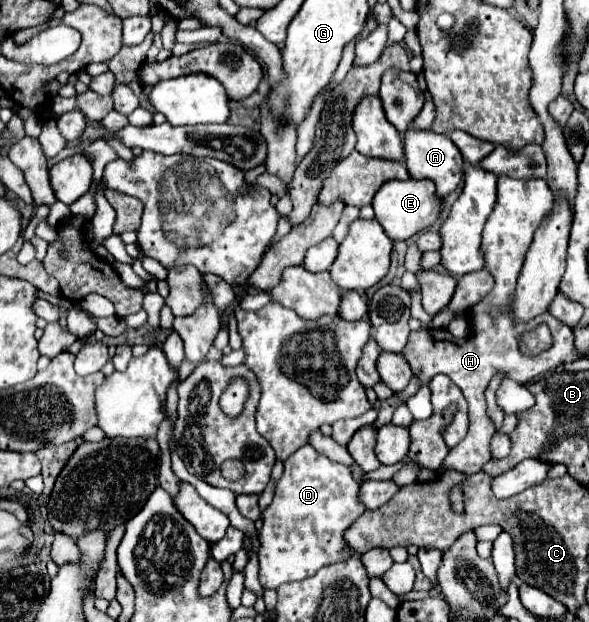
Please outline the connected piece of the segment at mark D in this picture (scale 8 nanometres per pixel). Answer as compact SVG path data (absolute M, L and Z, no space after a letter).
M305 445L297 449L287 461L285 461L285 473L281 481L277 483L273 503L263 511L263 529L259 531L261 537L261 549L259 549L259 581L263 589L277 589L283 583L289 581L301 581L311 575L315 575L323 565L343 561L351 557L353 553L347 551L347 545L343 541L343 533L355 517L363 513L363 507L357 501L359 483L353 479L351 469L347 465L335 463L325 455L319 455L311 445Z

